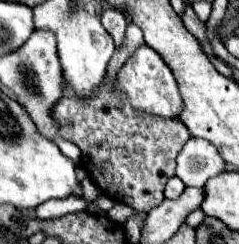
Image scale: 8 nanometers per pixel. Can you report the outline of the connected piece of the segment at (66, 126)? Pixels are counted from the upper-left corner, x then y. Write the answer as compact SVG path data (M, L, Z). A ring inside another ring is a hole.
M108 73L92 97L76 97L64 81L62 97L52 107L52 117L58 123L58 133L80 147L82 169L106 197L146 213L164 201L164 185L174 175L176 155L190 139L180 119L136 113L136 109L116 93L116 79L108 81Z

